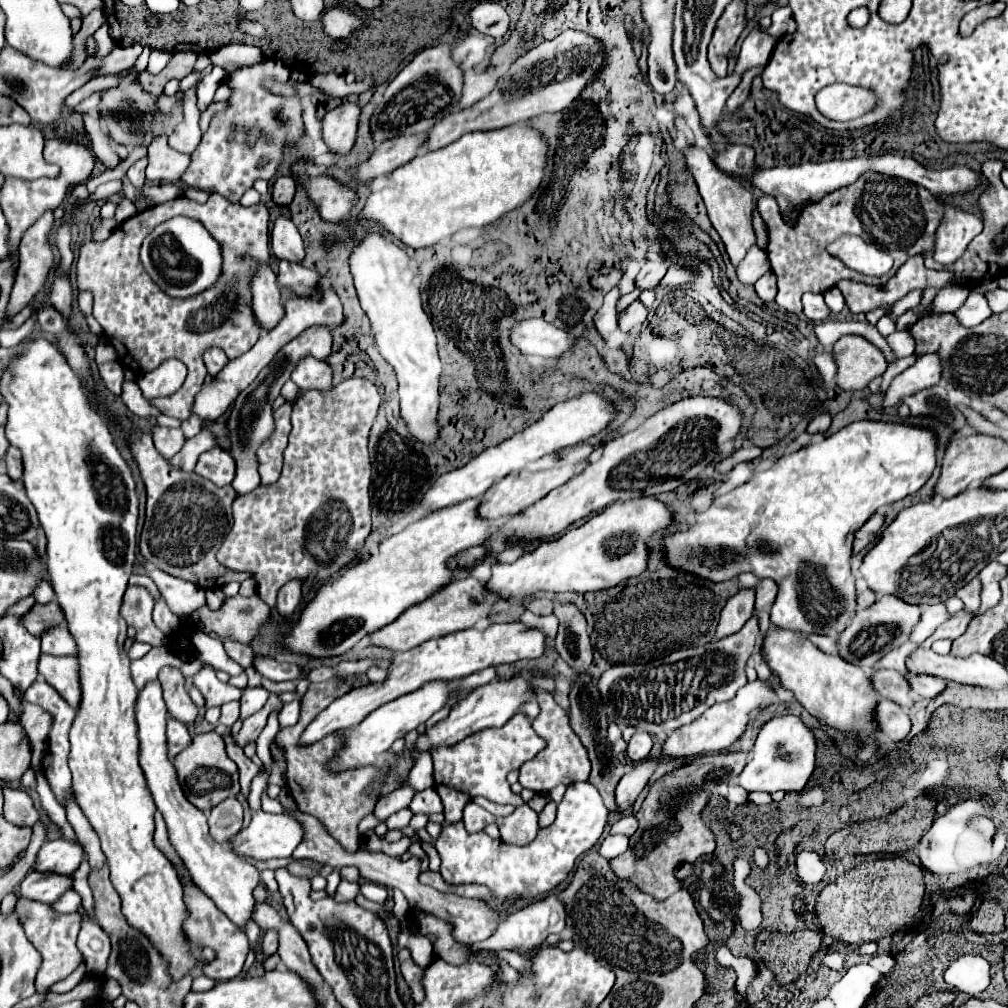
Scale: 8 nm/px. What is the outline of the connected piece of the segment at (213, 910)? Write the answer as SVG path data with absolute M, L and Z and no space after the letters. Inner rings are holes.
M183 885L183 893L185 893L185 905L187 905L187 919L183 923L183 933L189 939L191 945L191 953L197 959L197 967L201 969L201 973L209 979L215 981L229 981L233 977L237 977L243 969L245 957L249 953L249 943L245 933L237 931L237 927L233 927L233 923L229 923L229 919L225 919L225 915L221 915L221 911L217 911L217 907L213 907L213 901L199 891L199 887L195 885ZM203 949L213 949L215 951L215 959L209 963L199 961L199 955Z

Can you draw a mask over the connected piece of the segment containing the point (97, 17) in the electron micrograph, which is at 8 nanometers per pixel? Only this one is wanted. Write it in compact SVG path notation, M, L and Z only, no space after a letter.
M93 9L89 15L83 17L83 27L81 31L75 35L75 47L77 47L77 55L73 55L73 63L69 63L67 69L77 69L83 65L83 61L87 59L85 55L85 39L89 35L93 35L101 25L105 23L105 15L103 15L103 9Z

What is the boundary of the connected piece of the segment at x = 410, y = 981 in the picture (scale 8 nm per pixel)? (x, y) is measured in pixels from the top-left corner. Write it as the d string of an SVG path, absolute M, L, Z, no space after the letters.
M401 949L399 951L399 967L401 967L401 975L405 979L405 983L409 985L411 989L411 995L413 995L413 1001L415 1003L421 1003L421 999L425 999L425 993L421 991L421 975L423 975L423 967L415 965L409 951L407 949Z

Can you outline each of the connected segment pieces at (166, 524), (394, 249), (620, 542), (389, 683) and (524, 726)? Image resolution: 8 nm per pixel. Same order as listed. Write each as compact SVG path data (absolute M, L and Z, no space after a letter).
M135 433L129 437L131 453L137 459L141 479L147 489L147 517L141 531L139 551L161 571L191 581L203 589L217 589L231 581L245 581L251 574L223 567L215 555L231 527L231 503L237 497L231 485L217 487L197 473L169 467L169 461L153 447L151 435Z
M371 233L361 245L353 247L351 273L363 311L375 331L375 343L387 363L393 365L399 381L401 417L409 431L421 443L431 445L439 433L439 375L441 361L437 355L437 339L433 323L421 307L419 285L415 281L415 265L409 255L381 233Z
M653 499L617 501L591 517L585 525L563 533L559 539L541 541L533 551L523 553L515 563L493 563L487 591L503 601L531 597L541 591L601 591L639 575L647 567L647 539L671 525L671 509Z
M505 623L505 625L489 625L485 631L477 629L465 629L457 631L439 639L429 639L401 655L395 655L393 665L387 669L387 679L383 683L369 683L365 687L353 689L341 697L337 697L325 711L321 711L301 733L299 745L307 747L329 733L343 733L349 727L355 727L365 719L371 711L377 707L405 695L411 691L421 689L425 683L431 681L451 681L467 677L475 671L481 671L489 665L501 665L501 663L513 663L519 659L537 659L545 651L545 637L537 629L529 629L523 623Z
M517 711L503 727L483 729L453 747L433 749L431 757L435 767L435 789L445 807L445 823L459 823L465 803L469 803L475 795L481 795L493 803L509 803L513 807L523 805L523 799L511 791L505 777L509 771L519 769L525 761L531 761L543 749L545 739L533 731L531 721L521 711Z

